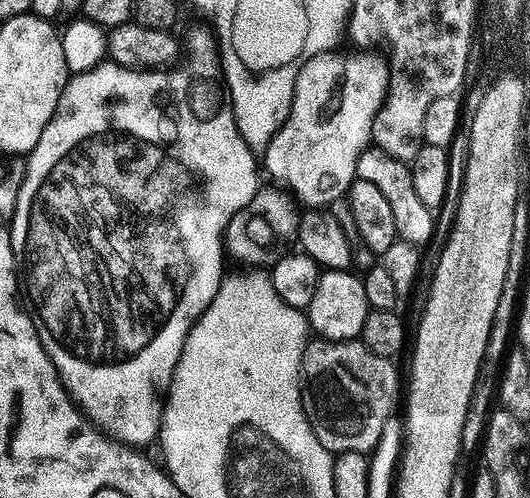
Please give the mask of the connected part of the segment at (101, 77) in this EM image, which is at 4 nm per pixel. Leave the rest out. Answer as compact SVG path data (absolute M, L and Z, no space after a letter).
M103 62L103 63L101 63L101 64L98 64L98 65L97 65L97 66L95 66L95 68L87 68L87 69L85 69L85 70L78 70L78 71L75 71L75 72L74 72L74 73L73 73L73 75L71 75L71 76L70 76L70 77L69 77L69 79L67 79L67 81L66 81L66 85L65 85L65 86L64 86L64 90L63 90L63 91L62 91L62 93L61 93L61 94L60 94L60 98L59 98L59 99L58 99L58 111L57 111L57 112L55 112L55 113L54 113L54 116L53 116L53 118L51 118L51 119L50 119L50 121L49 121L49 122L48 122L48 126L44 126L44 134L40 134L40 142L36 142L36 146L35 146L35 147L34 147L34 148L33 148L33 150L31 150L31 152L29 152L29 153L28 153L28 155L27 155L27 156L26 156L26 157L25 157L25 160L24 160L24 163L25 163L25 166L26 166L26 174L25 174L25 176L23 176L23 178L22 178L22 184L21 184L21 186L19 186L19 188L18 188L18 199L19 199L19 201L22 201L22 202L26 202L26 200L30 200L30 213L28 213L28 214L27 214L27 216L26 216L26 241L24 241L24 242L23 242L23 244L20 244L20 296L21 296L21 299L22 299L22 300L23 300L23 301L24 301L24 307L25 307L25 309L26 309L26 311L27 311L27 312L29 312L29 313L30 313L30 320L31 320L31 321L32 321L32 323L33 323L33 324L34 324L34 329L35 329L35 330L36 330L36 334L37 334L37 335L38 335L38 337L39 337L39 338L40 338L40 342L41 342L41 343L42 343L42 345L43 345L43 346L44 346L44 350L45 350L45 351L46 351L46 353L47 353L47 354L48 354L48 358L49 358L49 359L50 359L50 360L51 360L51 362L52 362L52 363L53 363L53 364L54 364L54 368L55 368L55 369L56 369L56 371L57 371L57 372L58 372L58 376L59 376L59 377L60 377L60 378L61 378L61 379L62 379L62 384L63 384L63 386L65 386L65 388L66 388L66 391L67 391L67 392L69 392L69 394L70 394L70 399L71 399L71 400L73 400L73 401L74 401L74 403L75 403L75 404L77 404L77 405L78 405L78 407L79 407L79 408L81 408L81 409L82 409L82 414L83 414L83 416L85 416L85 417L86 417L86 419L87 419L87 420L89 420L89 421L90 421L90 423L91 423L91 424L93 424L93 425L94 425L94 427L95 427L95 428L97 428L97 429L98 429L98 431L100 431L100 432L102 432L102 433L105 433L105 434L106 434L106 436L108 436L108 437L109 437L109 438L110 438L110 439L111 439L111 440L113 440L113 441L117 441L117 442L118 442L118 443L119 443L119 444L121 444L121 445L123 445L123 446L142 446L142 445L138 445L138 444L150 444L150 443L152 443L152 442L153 442L153 440L154 440L154 443L155 443L155 441L157 441L157 440L158 440L158 439L159 439L159 436L160 436L160 433L161 433L161 431L162 431L162 409L163 409L163 407L164 407L164 401L165 401L165 399L166 399L166 394L167 394L167 392L169 392L169 391L170 391L170 379L171 379L171 378L172 378L172 374L173 374L173 373L174 373L174 371L175 371L175 370L176 370L176 362L177 362L177 361L178 361L178 359L179 359L179 358L180 358L180 350L184 350L184 342L185 342L185 341L186 341L186 339L187 339L187 338L188 338L188 334L189 334L189 333L190 333L190 331L191 331L191 330L192 330L192 326L193 326L193 325L194 325L194 324L195 324L195 322L196 322L196 321L197 321L197 320L199 320L199 319L200 319L200 318L201 318L201 316L203 316L203 315L204 315L204 313L205 313L205 312L206 312L206 308L207 308L207 306L209 306L209 304L210 304L210 303L211 303L211 302L212 302L212 298L216 298L216 290L217 290L217 289L218 289L218 287L219 287L219 286L220 286L220 285L222 285L222 282L223 282L223 279L224 279L224 271L223 271L223 272L222 272L222 252L223 252L223 253L224 253L224 230L225 230L225 229L226 229L226 227L227 227L227 226L228 226L228 222L229 222L229 221L230 221L230 219L232 219L232 218L233 218L233 216L234 216L234 215L236 215L236 213L238 213L238 212L239 212L239 211L240 211L240 210L244 210L244 206L248 206L248 202L252 202L252 198L253 198L253 197L254 197L254 196L255 196L255 195L256 195L256 194L257 194L257 193L258 193L258 190L259 190L259 187L260 187L260 181L258 181L258 168L259 168L259 172L260 172L260 164L259 164L259 161L258 161L258 164L257 164L257 162L256 162L256 161L254 161L254 156L256 156L256 152L255 152L255 149L253 149L253 148L250 148L250 147L249 147L249 146L248 146L248 142L244 142L244 138L243 138L243 137L242 137L242 135L241 135L241 134L240 134L240 130L239 130L239 129L238 129L238 127L237 127L237 126L236 126L236 118L235 118L235 117L234 117L234 111L233 111L233 110L232 110L232 106L231 106L231 105L230 105L230 102L229 102L229 99L228 99L228 96L227 96L227 93L226 93L226 92L225 92L225 91L224 91L224 88L223 88L223 85L222 85L222 84L221 84L221 83L218 83L218 84L213 84L213 82L212 82L212 81L210 81L210 80L205 80L205 78L204 78L204 77L202 77L202 76L193 76L193 74L192 74L192 73L190 73L190 72L189 72L189 70L188 70L188 69L186 69L186 68L176 68L176 67L177 67L177 66L174 66L174 67L171 67L171 68L170 68L170 69L169 69L169 70L139 70L139 69L136 69L136 68L125 68L125 67L124 67L124 66L120 66L120 65L119 65L119 64L116 64L116 63L113 63L113 62Z

